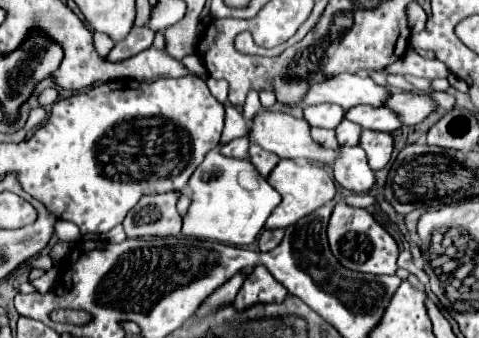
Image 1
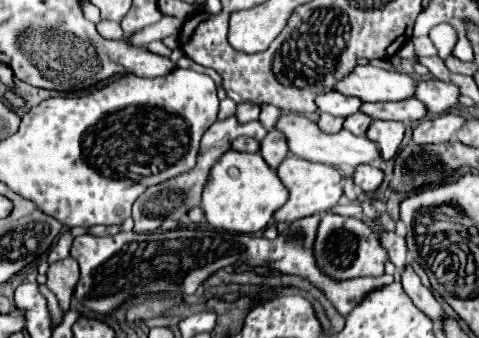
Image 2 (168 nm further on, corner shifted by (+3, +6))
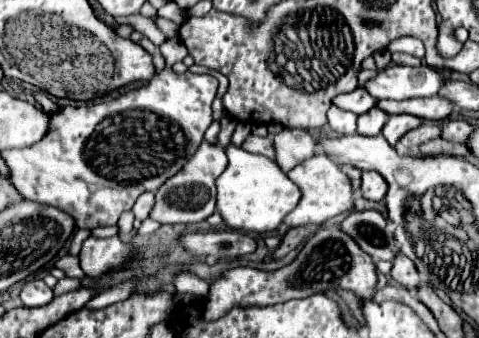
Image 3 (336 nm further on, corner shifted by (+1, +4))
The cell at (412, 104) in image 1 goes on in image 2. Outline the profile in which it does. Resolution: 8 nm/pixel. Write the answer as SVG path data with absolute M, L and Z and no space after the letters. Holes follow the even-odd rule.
M426 79L418 83L416 97L420 97L424 105L428 105L430 115L438 115L448 113L458 105L460 89L454 83L444 83L440 79Z

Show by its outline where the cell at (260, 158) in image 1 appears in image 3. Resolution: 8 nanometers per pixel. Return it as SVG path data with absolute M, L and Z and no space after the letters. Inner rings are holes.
M282 129L274 135L274 149L276 149L276 163L282 167L284 173L290 171L290 167L296 167L304 159L314 155L314 139L304 129Z

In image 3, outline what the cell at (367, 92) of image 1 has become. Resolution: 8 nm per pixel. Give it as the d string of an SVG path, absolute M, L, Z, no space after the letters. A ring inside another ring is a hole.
M388 65L378 71L362 87L376 99L414 99L414 97L434 97L442 87L442 75L428 65L402 67Z

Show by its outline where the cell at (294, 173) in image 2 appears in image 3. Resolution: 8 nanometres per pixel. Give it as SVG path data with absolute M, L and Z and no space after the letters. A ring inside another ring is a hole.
M314 155L306 161L302 161L298 167L294 167L288 177L300 187L302 191L302 199L296 205L294 211L290 211L284 219L284 223L288 227L298 227L298 225L320 225L326 219L332 219L344 211L348 211L352 207L352 187L350 187L350 179L340 171L340 167L330 161L326 155Z

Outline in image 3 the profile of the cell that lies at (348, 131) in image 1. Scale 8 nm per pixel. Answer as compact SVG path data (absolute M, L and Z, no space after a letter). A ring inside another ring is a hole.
M372 107L370 111L366 111L364 115L358 117L358 133L360 135L378 135L386 123L388 115L384 111L380 111L378 107Z

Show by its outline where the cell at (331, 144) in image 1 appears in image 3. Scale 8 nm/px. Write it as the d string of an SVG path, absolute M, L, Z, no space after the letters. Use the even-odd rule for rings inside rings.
M330 107L328 109L328 125L340 133L340 135L348 135L348 133L356 133L356 115L342 111L338 107Z

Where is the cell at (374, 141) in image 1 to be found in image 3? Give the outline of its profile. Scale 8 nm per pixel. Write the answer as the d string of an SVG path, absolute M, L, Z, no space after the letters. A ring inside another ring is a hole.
M392 115L392 117L388 117L388 121L386 121L384 129L382 129L382 135L394 147L402 135L416 129L420 123L422 121L418 117L414 117L414 115Z

